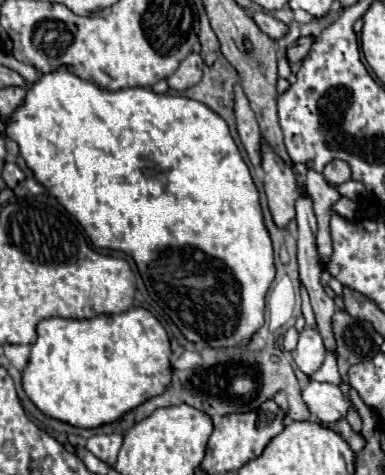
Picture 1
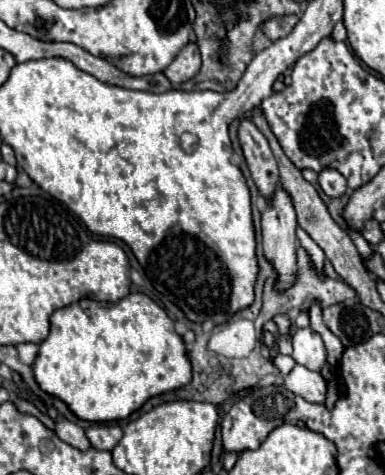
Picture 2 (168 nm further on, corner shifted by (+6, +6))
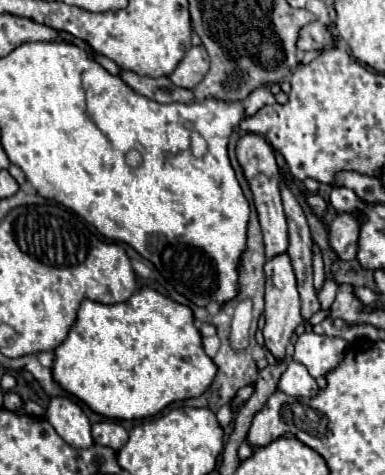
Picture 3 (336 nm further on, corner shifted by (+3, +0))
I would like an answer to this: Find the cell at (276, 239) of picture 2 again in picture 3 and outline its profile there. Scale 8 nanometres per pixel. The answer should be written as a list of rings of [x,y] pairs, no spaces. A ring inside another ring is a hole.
[[[287,252],[267,260],[265,278],[267,278],[267,284],[265,284],[265,320],[267,322],[265,322],[265,328],[263,328],[263,338],[265,338],[265,346],[281,362],[285,358],[285,348],[287,348],[287,344],[291,340],[291,334],[303,322],[295,270],[291,268],[291,258],[289,258]]]

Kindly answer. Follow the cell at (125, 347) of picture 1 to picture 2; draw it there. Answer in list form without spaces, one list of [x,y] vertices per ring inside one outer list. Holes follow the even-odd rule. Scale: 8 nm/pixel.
[[[132,292],[118,302],[98,302],[82,298],[66,308],[60,308],[50,318],[50,334],[40,344],[34,362],[34,374],[40,388],[62,402],[82,420],[112,422],[128,418],[134,410],[142,408],[152,396],[172,392],[192,380],[192,362],[188,358],[182,336],[176,334],[174,320],[152,298],[142,292]]]

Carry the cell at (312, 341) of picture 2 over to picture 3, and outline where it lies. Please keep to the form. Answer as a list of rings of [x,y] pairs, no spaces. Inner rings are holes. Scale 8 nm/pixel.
[[[303,332],[295,342],[293,360],[303,364],[313,378],[327,376],[339,360],[343,360],[347,342],[341,338],[319,336],[315,332]]]

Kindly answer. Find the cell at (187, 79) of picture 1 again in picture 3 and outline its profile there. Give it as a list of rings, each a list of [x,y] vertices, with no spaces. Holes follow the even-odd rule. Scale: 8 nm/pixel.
[[[193,46],[185,58],[179,62],[179,66],[173,70],[173,74],[169,76],[169,80],[179,86],[179,88],[195,88],[203,76],[209,70],[209,56],[205,52],[203,46]]]

